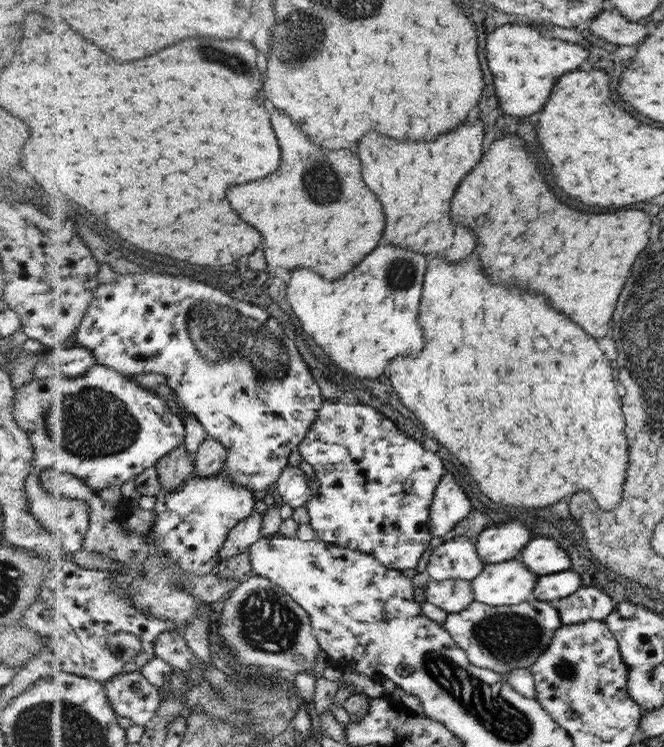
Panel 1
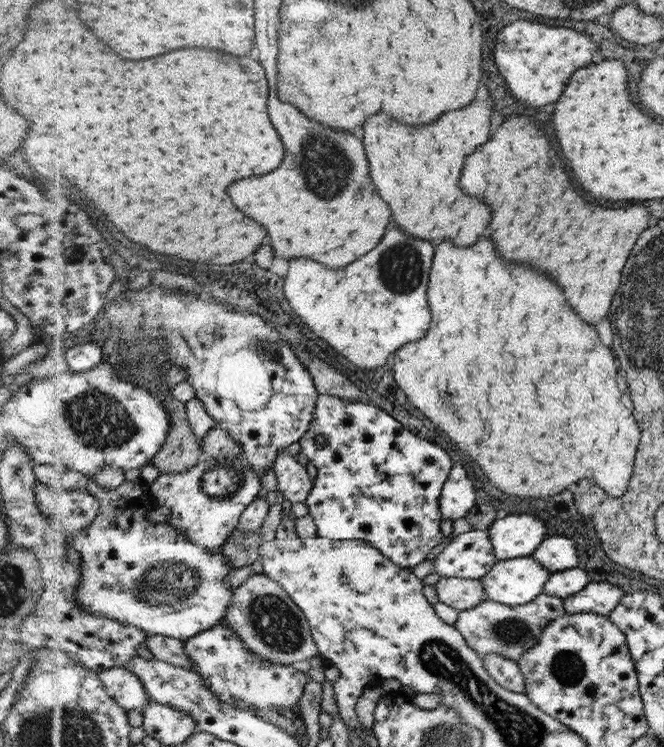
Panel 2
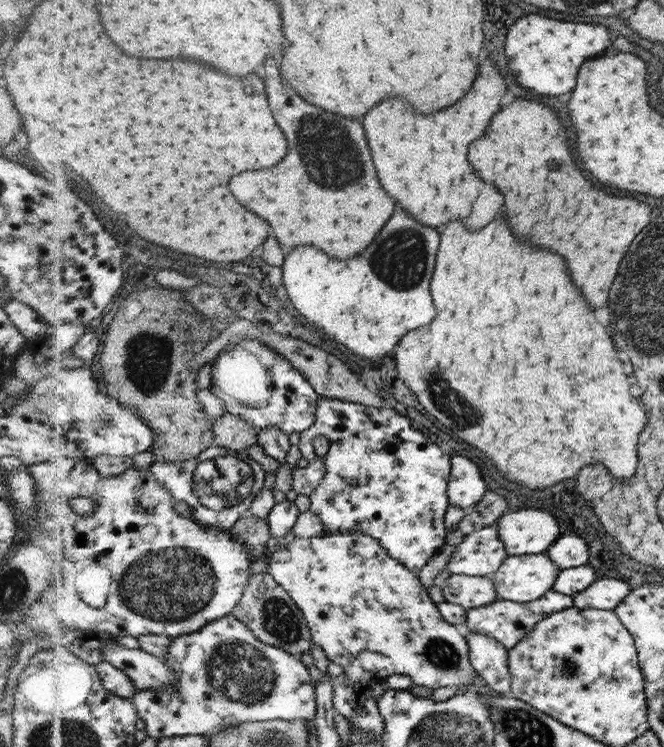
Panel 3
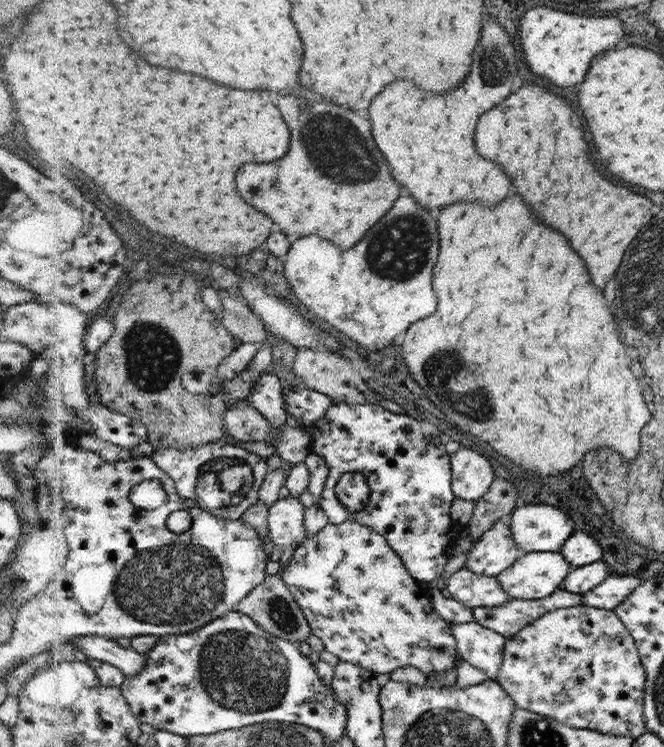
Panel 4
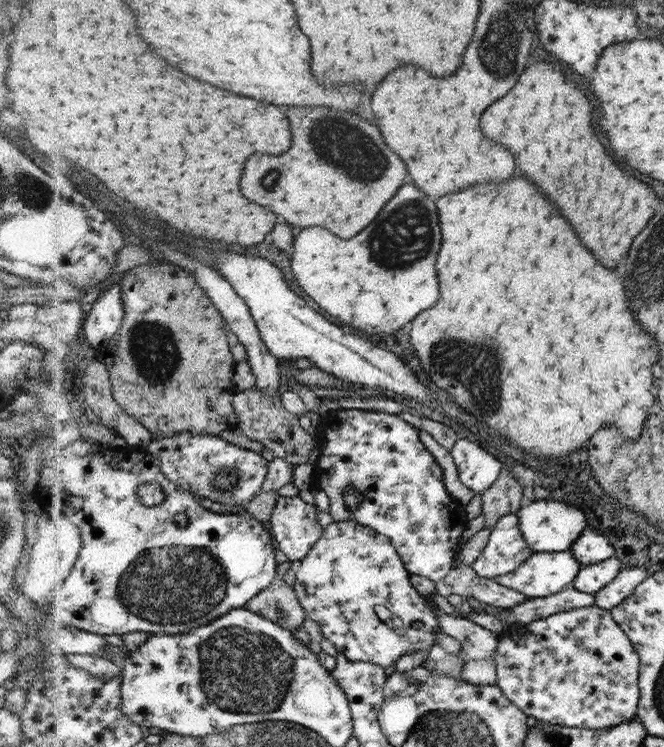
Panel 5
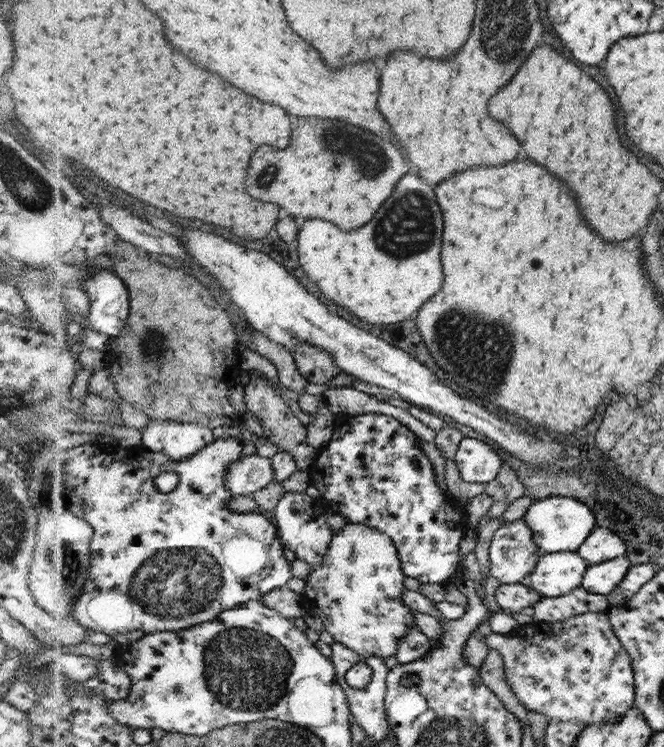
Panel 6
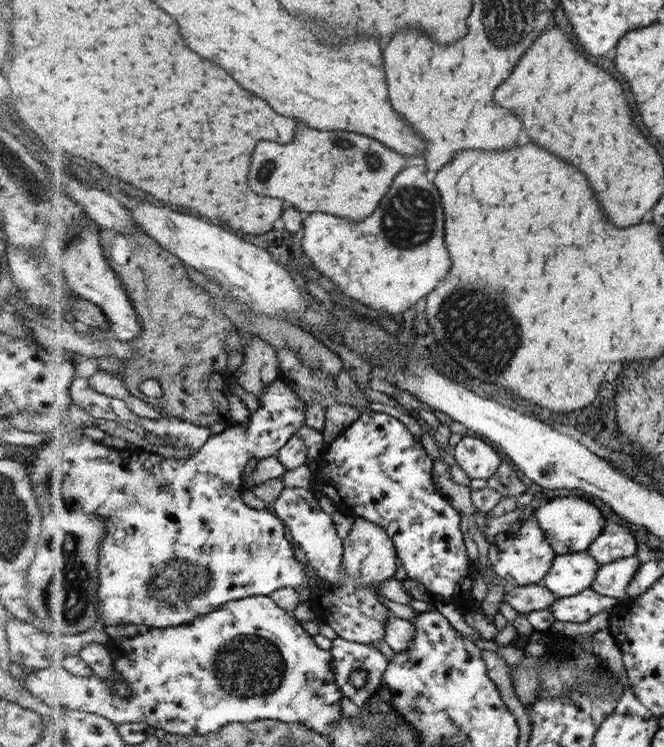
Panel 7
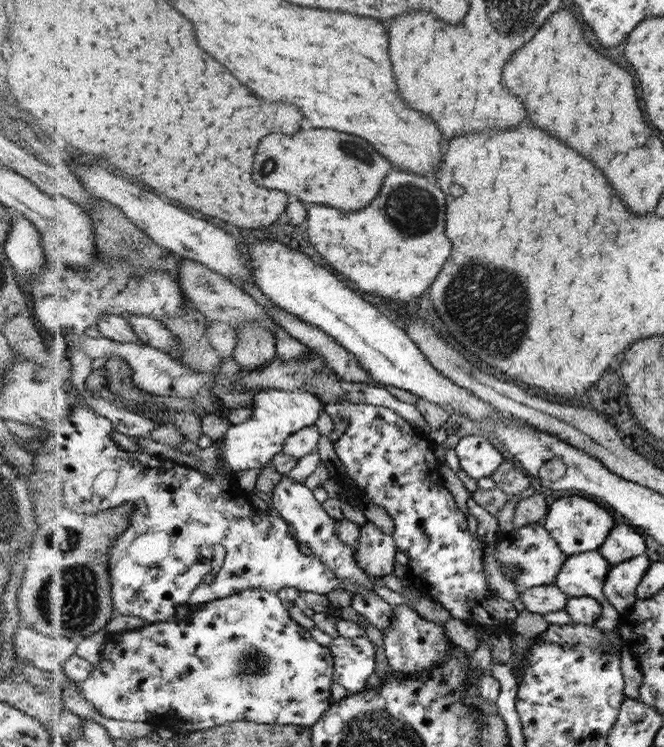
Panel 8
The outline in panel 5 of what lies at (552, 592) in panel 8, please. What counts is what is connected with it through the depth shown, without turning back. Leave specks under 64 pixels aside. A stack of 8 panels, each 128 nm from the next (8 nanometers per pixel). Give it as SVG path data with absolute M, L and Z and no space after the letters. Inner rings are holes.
M457 559L448 576L435 582L435 589L435 594L440 596L459 594L470 602L476 600L504 609L514 608L527 599L526 595L502 586L494 579L478 576L471 565L460 563Z

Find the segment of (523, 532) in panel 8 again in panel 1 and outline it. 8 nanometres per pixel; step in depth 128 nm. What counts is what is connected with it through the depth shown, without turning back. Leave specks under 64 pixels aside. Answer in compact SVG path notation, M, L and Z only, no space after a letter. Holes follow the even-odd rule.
M464 534L433 549L426 573L432 580L460 579L471 581L486 564L479 557L475 540Z

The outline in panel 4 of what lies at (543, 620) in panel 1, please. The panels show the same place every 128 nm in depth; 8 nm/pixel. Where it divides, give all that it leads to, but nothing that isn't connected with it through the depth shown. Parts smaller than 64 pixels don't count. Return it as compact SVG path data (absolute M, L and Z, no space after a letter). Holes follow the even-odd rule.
M560 588L552 595L538 600L510 599L502 606L492 608L476 607L473 609L474 621L499 632L508 638L529 624L559 608L575 607L583 602L580 593L568 592Z

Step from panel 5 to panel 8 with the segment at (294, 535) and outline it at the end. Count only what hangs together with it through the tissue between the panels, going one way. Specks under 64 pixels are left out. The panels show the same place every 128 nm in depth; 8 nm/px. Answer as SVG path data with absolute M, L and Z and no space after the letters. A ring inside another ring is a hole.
M285 475L282 482L274 489L272 498L272 506L277 509L279 515L284 516L284 519L292 525L299 542L304 542L310 547L312 555L320 557L320 560L323 560L331 569L334 569L339 579L358 583L373 590L373 579L370 579L366 571L359 567L353 549L343 540L340 540L340 537L336 534L337 521L326 514L321 503L314 498L312 489L306 487L304 483Z

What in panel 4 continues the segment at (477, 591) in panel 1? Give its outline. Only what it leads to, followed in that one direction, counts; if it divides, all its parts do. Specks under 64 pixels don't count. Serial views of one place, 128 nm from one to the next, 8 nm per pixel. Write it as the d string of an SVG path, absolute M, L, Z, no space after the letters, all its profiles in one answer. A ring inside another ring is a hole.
M560 552L522 553L512 566L506 567L506 570L498 574L497 581L502 590L507 592L512 599L538 600L546 598L562 588L572 568L572 564Z

